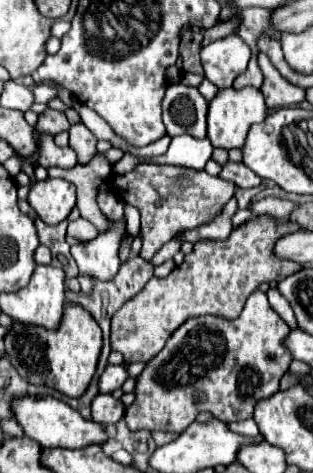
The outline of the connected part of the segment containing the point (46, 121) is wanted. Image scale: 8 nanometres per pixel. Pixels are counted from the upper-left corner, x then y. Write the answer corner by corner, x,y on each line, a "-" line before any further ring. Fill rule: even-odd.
47,108
45,112
39,114
39,120
37,120
35,129
41,132
41,134
53,134
55,136
57,132
69,130
69,122
67,122
67,118
65,118
63,112

